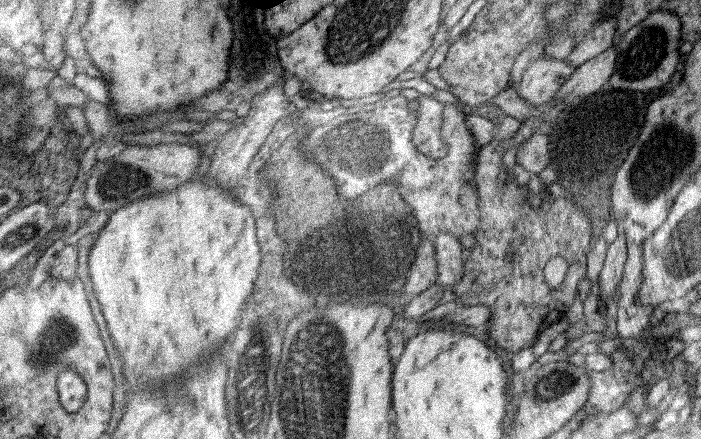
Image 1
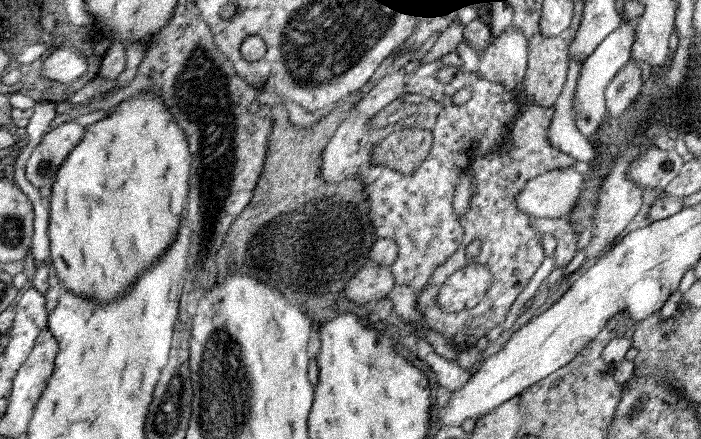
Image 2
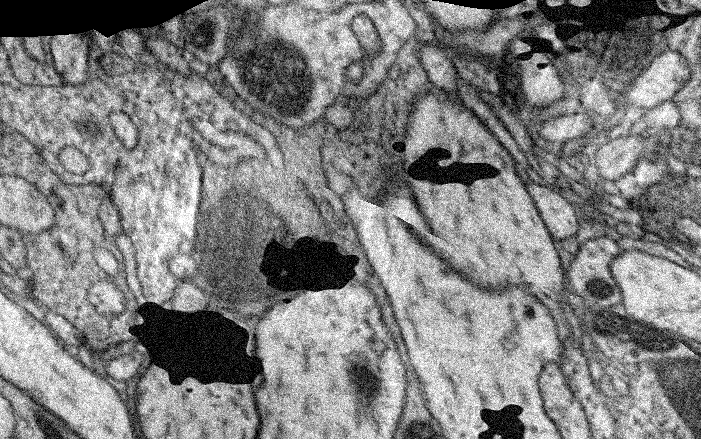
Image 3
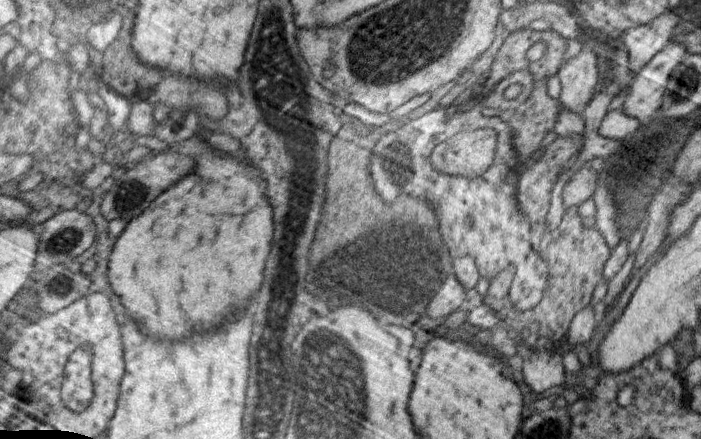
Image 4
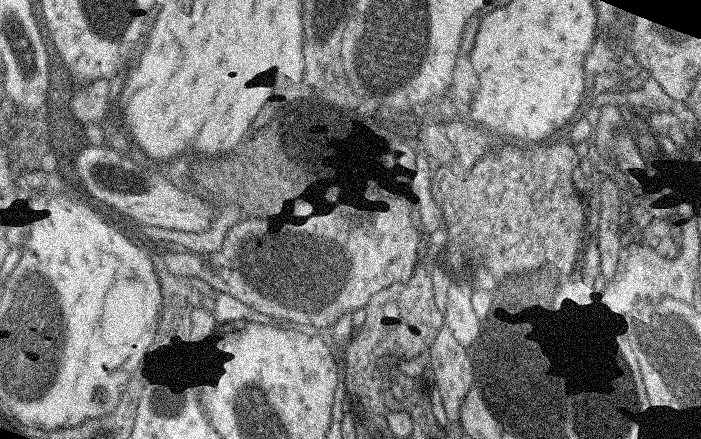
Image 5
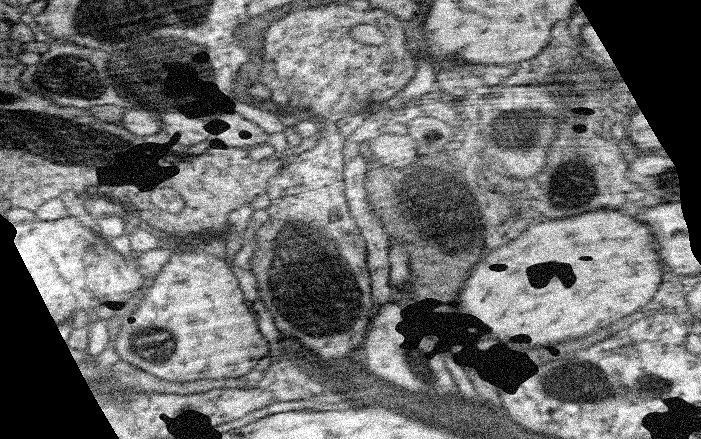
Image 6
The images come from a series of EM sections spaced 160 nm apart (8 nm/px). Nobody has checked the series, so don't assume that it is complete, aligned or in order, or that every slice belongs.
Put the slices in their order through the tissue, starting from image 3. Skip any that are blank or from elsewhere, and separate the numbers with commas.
3, 2, 4, 1, 5, 6

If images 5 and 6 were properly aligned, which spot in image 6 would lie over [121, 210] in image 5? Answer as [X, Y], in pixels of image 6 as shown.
[404, 415]

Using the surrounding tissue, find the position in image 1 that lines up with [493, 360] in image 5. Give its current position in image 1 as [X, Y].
[555, 137]

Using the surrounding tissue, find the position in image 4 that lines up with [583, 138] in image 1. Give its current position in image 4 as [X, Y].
[613, 171]

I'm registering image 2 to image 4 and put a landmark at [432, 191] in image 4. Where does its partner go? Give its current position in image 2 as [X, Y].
[357, 195]

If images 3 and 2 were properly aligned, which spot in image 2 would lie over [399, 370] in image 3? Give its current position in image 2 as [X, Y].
[183, 344]

